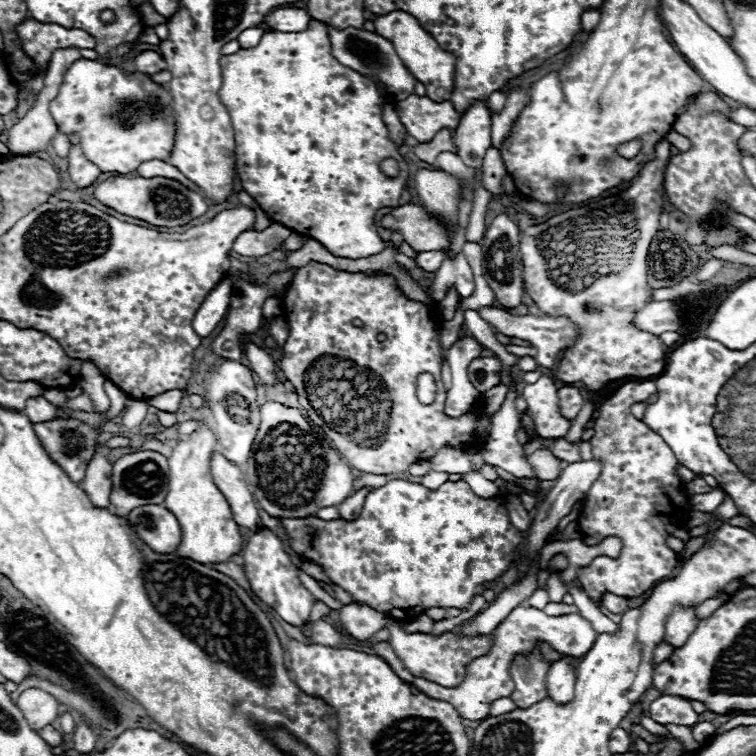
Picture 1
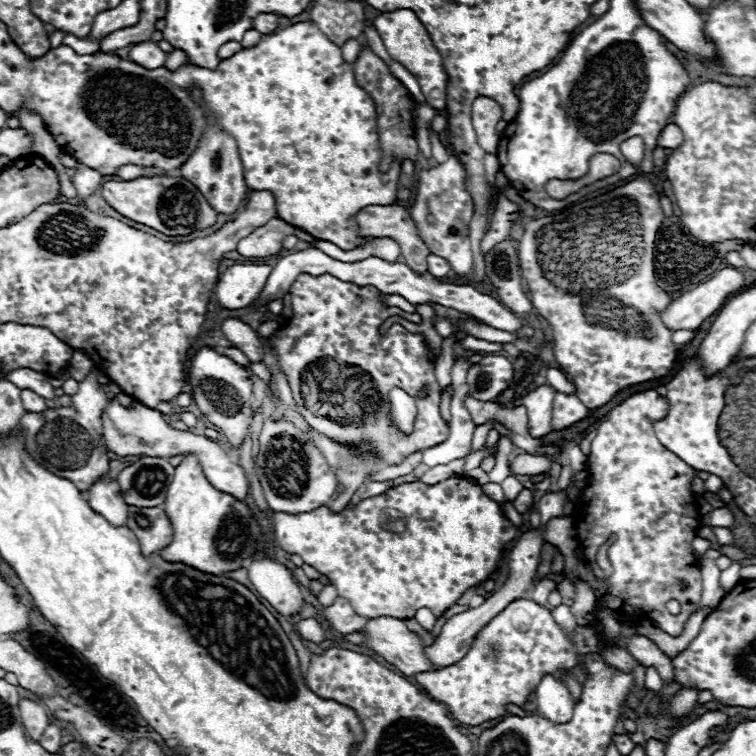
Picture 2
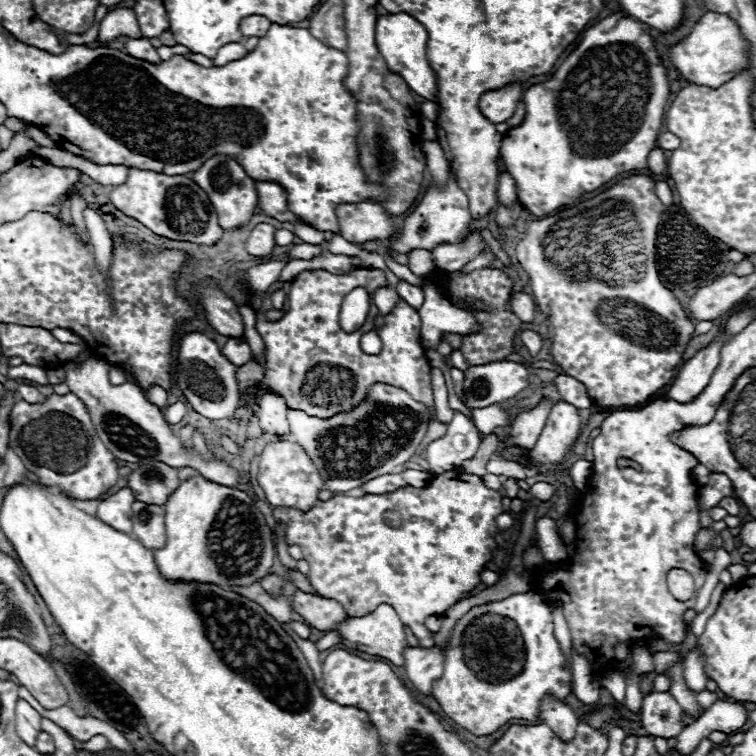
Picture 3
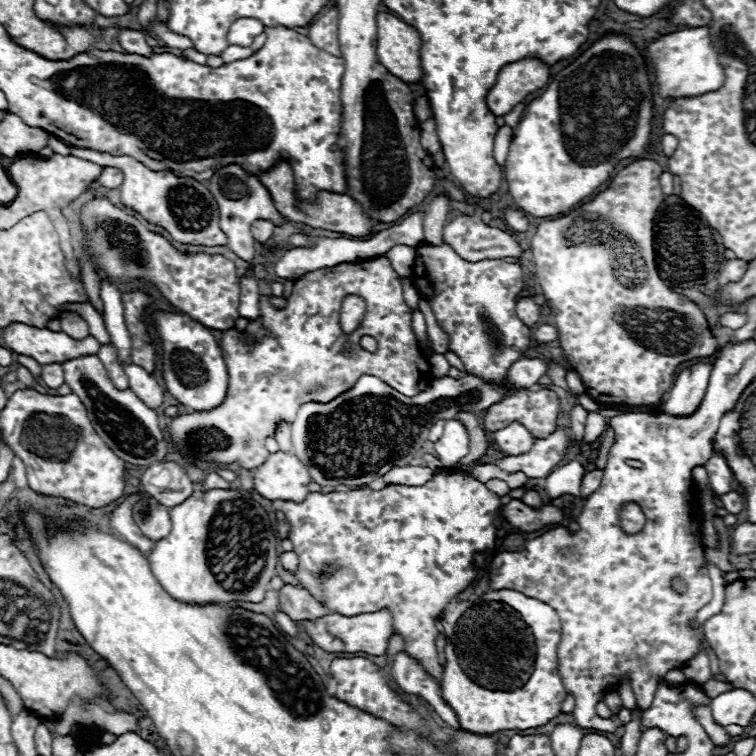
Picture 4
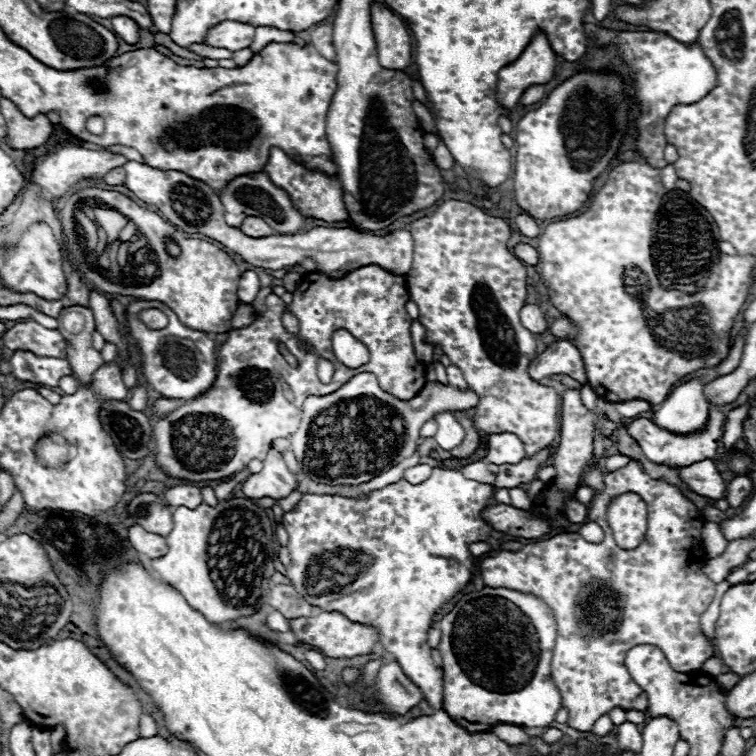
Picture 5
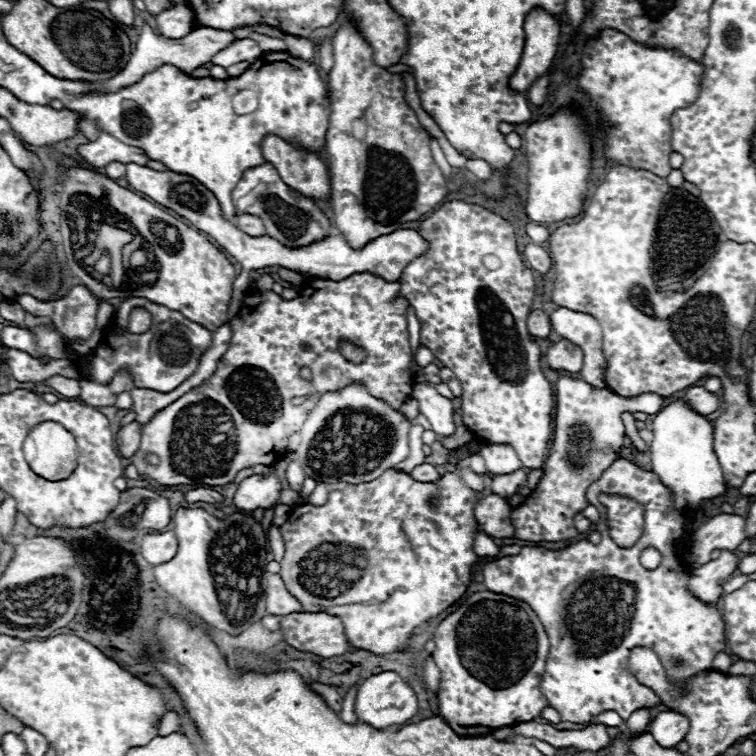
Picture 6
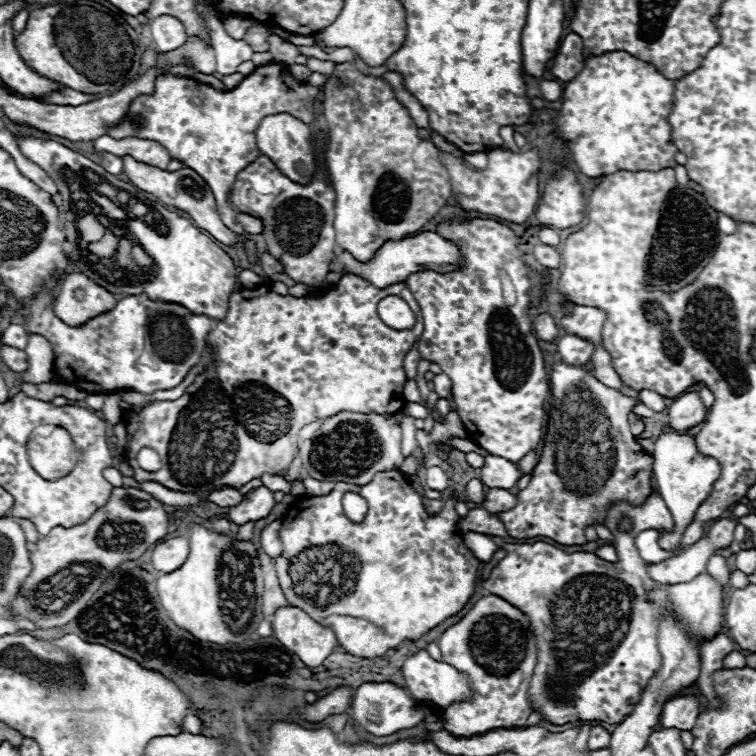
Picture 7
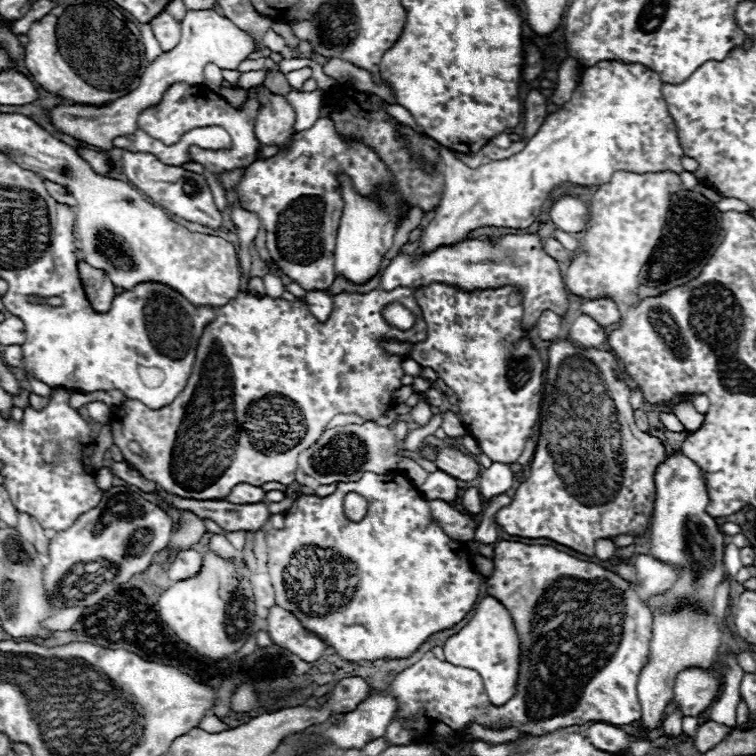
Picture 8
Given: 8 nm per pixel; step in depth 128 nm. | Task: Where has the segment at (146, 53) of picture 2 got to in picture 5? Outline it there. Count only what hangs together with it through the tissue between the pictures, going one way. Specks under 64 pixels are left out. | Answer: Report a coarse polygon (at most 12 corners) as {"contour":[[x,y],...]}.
{"contour":[[114,16],[116,36],[136,44],[140,28],[128,16]]}

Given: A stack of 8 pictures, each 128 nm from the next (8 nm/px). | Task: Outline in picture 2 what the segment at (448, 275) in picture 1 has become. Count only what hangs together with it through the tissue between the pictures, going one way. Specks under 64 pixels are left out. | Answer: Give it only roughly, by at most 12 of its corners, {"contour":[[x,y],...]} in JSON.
{"contour":[[456,158],[420,172],[410,216],[432,254],[470,278],[474,202]]}

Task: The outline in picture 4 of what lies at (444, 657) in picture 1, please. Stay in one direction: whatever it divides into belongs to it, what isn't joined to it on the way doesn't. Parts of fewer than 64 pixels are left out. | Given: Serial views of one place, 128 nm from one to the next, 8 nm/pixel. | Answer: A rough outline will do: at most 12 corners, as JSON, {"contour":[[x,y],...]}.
{"contour":[[388,610],[302,620],[326,652],[386,654]]}

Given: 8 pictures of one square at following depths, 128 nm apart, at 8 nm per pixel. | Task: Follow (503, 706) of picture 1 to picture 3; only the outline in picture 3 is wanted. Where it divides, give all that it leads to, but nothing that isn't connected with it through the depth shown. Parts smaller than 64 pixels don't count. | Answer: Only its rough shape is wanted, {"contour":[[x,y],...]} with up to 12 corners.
{"contour":[[558,700],[542,702],[540,720],[570,742],[576,736],[574,710]]}

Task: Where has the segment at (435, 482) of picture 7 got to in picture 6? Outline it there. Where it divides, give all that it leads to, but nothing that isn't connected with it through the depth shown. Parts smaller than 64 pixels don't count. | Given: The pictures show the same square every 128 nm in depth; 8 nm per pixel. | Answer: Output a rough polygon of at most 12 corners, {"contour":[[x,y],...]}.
{"contour":[[420,464],[410,472],[414,480],[436,482],[436,466]]}

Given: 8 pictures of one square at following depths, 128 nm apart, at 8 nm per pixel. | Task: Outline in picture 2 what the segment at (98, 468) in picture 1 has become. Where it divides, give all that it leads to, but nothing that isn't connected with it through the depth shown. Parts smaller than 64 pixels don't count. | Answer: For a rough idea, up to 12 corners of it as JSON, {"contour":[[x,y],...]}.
{"contour":[[98,480],[88,504],[114,526],[126,526],[128,504],[116,482]]}

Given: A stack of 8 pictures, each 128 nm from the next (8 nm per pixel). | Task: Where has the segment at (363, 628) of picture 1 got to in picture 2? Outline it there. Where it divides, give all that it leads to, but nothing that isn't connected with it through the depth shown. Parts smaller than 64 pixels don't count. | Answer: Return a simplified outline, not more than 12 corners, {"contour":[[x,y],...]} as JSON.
{"contour":[[336,598],[318,606],[320,618],[342,634],[360,632],[368,618],[358,616],[350,602]]}

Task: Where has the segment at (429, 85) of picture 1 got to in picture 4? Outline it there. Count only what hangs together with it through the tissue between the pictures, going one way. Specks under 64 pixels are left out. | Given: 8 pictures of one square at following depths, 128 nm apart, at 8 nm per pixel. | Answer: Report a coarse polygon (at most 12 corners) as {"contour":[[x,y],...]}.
{"contour":[[376,14],[378,60],[418,82],[420,34],[398,16]]}

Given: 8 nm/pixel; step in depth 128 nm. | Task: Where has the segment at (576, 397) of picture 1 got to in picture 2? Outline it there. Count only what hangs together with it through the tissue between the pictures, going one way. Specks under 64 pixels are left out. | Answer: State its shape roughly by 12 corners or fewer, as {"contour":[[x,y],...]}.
{"contour":[[556,394],[552,428],[564,430],[588,414],[576,394]]}

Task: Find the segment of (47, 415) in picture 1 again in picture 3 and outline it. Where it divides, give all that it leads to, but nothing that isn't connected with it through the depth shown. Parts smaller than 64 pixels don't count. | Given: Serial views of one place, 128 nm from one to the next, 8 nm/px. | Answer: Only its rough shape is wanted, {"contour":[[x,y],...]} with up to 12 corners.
{"contour":[[30,382],[18,386],[20,398],[36,404],[42,400],[38,388]]}

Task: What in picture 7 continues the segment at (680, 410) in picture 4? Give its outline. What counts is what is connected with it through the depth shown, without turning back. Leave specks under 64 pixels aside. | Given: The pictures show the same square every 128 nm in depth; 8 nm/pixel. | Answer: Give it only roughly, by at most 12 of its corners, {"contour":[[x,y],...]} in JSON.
{"contour":[[684,432],[658,436],[656,490],[674,518],[664,550],[682,534],[720,476]]}

